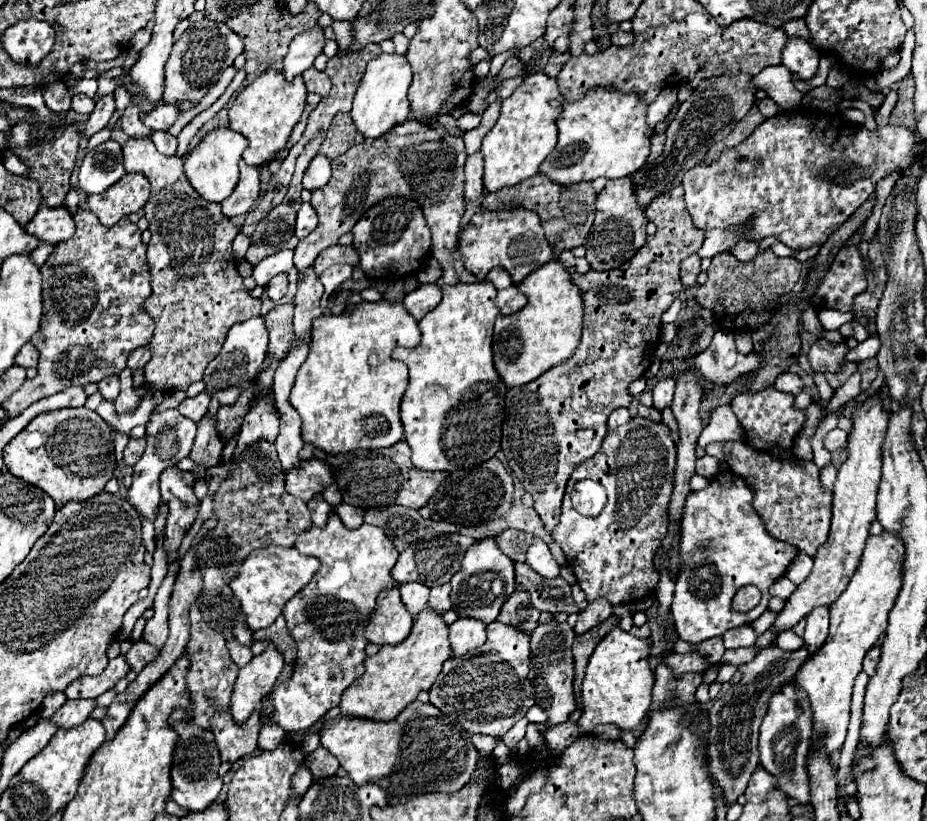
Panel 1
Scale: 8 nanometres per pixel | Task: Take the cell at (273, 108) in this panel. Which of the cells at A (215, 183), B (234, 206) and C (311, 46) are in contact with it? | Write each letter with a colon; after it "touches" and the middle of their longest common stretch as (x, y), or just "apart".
A: touches (243, 136)
B: touches (250, 164)
C: touches (286, 78)

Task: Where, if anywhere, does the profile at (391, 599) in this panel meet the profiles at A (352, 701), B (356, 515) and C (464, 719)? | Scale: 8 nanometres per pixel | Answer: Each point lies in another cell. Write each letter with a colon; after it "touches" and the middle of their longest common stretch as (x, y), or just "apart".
A: touches (405, 637)
B: apart
C: apart

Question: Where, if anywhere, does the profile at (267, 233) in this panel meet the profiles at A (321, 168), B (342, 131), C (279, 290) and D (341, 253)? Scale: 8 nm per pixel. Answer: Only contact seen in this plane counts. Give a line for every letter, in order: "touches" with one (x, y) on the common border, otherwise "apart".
A: touches (305, 170)
B: touches (322, 142)
C: apart
D: apart

